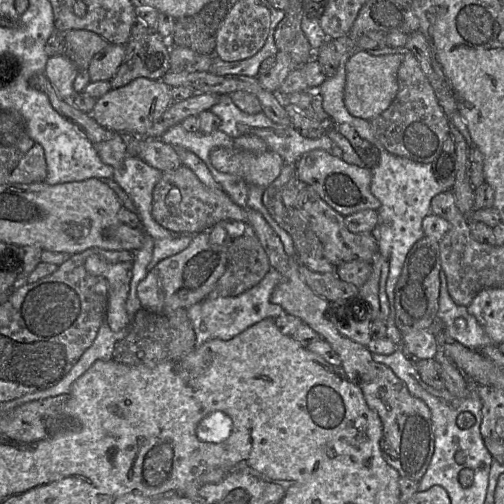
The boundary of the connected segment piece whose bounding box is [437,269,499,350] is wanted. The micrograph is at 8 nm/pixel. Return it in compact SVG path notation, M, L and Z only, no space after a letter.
M443 269L440 272L441 284L437 317L444 323L447 335L472 350L479 350L488 345L499 347L499 344L495 344L486 335L476 318L468 313L465 306L454 303L447 290L445 272Z

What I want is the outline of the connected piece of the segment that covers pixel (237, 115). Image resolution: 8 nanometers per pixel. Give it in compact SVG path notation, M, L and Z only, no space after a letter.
M222 94L219 96L217 104L211 107L210 111L221 120L219 130L232 139L243 135L255 135L261 138L268 146L268 149L279 154L284 162L295 164L305 153L321 149L330 152L333 142L324 134L320 138L310 139L303 137L292 126L283 126L270 120L263 111L257 114L247 114L240 110L231 100L230 95Z

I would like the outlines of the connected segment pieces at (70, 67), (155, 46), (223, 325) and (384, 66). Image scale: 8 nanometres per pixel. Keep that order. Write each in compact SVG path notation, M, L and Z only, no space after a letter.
M65 55L52 56L47 60L45 74L58 94L64 100L71 100L77 94L73 82L79 70Z
M157 31L143 38L131 38L125 57L110 80L111 88L125 86L137 78L161 80L170 71L170 44Z
M270 268L269 272L257 285L238 296L205 298L187 308L187 315L195 332L195 346L200 346L213 339L228 341L264 319L276 319L285 315L286 312L281 306L270 301L273 289L281 278L282 275L276 269Z
M354 50L346 64L344 104L347 111L368 121L385 111L397 95L397 73L402 61L401 54L373 56L367 51Z

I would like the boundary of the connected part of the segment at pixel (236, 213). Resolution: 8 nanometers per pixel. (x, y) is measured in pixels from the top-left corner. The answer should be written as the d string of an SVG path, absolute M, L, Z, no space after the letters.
M187 166L163 173L153 190L153 219L162 227L183 235L196 235L209 231L217 223L224 220L247 222L245 208L235 204L220 189L212 189L204 185Z

